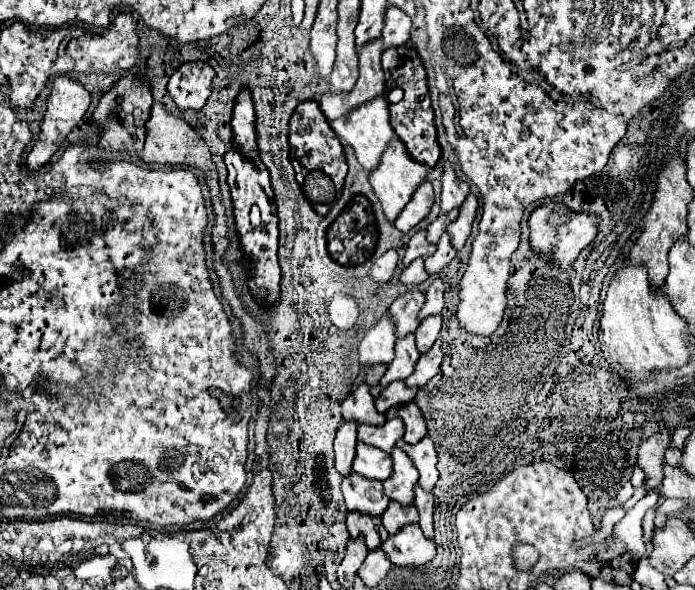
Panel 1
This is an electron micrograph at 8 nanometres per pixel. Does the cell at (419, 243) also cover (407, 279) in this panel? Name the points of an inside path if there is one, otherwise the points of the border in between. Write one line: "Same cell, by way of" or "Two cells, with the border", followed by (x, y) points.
Two cells, with the border (406, 266), (408, 266), (412, 261), (414, 261), (414, 259), (417, 259), (418, 257), (424, 258)

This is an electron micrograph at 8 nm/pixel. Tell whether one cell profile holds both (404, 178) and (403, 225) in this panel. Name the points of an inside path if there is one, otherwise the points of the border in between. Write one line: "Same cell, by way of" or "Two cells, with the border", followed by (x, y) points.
Two cells, with the border (394, 222), (412, 198), (415, 188), (418, 188), (418, 185), (427, 178)

